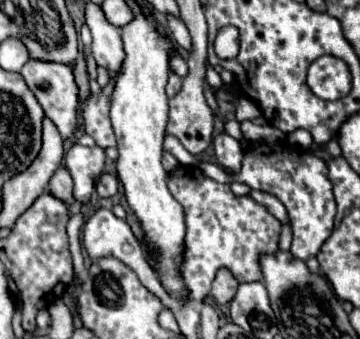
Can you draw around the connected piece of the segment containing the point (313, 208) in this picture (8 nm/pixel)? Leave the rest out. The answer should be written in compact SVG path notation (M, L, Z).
M256 144L244 154L242 170L234 176L234 180L274 194L286 206L294 234L290 252L296 258L308 260L318 254L324 240L332 234L336 214L332 182L328 180L328 166L322 158L308 150L294 150L294 146L288 144Z

